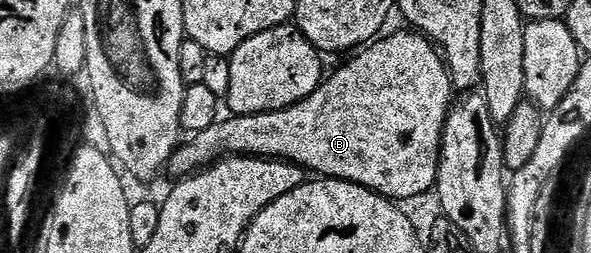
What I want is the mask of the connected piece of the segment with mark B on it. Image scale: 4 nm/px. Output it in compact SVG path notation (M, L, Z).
M412 30L405 31L396 32L393 36L385 35L383 38L377 39L374 46L368 46L357 51L351 57L353 60L349 64L342 65L333 76L331 73L327 79L317 86L312 96L298 101L294 106L283 110L274 110L273 112L246 114L245 116L229 115L227 118L217 120L214 126L210 126L210 130L197 132L181 143L172 159L169 160L167 171L169 173L173 172L176 178L187 178L226 156L262 156L269 160L282 160L290 164L296 164L299 168L305 169L320 178L349 180L351 184L360 184L364 188L369 188L371 192L378 192L382 196L387 196L393 202L404 202L400 200L412 200L415 196L424 196L427 192L431 193L435 189L436 175L440 169L440 143L444 133L444 124L448 121L448 114L454 103L454 89L451 74L442 59L441 53L438 51L437 45L423 34L417 34Z

